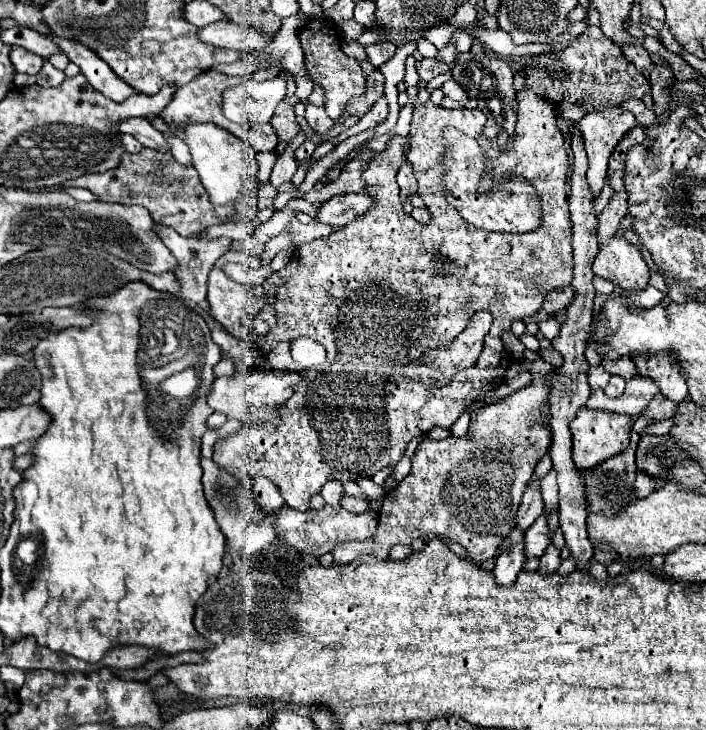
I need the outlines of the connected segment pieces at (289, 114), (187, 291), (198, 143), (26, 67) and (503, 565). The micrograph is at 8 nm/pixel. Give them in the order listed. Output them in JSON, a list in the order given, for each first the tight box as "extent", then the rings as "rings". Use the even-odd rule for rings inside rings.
[{"extent":[270,101,298,143],"rings":[[[284,101],[280,102],[274,112],[274,119],[270,121],[274,131],[278,133],[280,143],[290,143],[298,135],[298,123],[294,107]]]},{"extent":[152,223,230,309],"rings":[[[154,223],[152,231],[156,235],[160,235],[160,241],[170,249],[170,253],[176,257],[178,261],[178,267],[176,267],[176,275],[178,275],[178,281],[182,285],[182,291],[180,295],[198,303],[198,307],[204,307],[208,309],[208,301],[206,301],[206,283],[208,283],[208,273],[210,269],[214,267],[216,259],[228,249],[228,243],[230,239],[222,237],[222,239],[216,239],[216,241],[198,241],[198,239],[186,239],[182,235],[178,235],[172,227],[166,227],[166,225],[160,225],[160,223]]]},{"extent":[186,123,258,205],"rings":[[[196,123],[196,125],[186,125],[186,145],[190,147],[194,169],[198,171],[202,185],[206,187],[212,203],[216,205],[230,205],[238,203],[242,197],[250,195],[252,187],[258,187],[258,165],[254,159],[254,149],[242,141],[240,137],[212,125],[212,123]]]},{"extent":[12,47,44,75],"rings":[[[12,47],[12,65],[16,67],[18,73],[28,73],[28,75],[38,75],[38,71],[44,67],[44,57],[24,49],[24,47]]]},{"extent":[494,543,528,585],"rings":[[[524,543],[508,545],[508,549],[496,559],[496,567],[494,567],[496,583],[500,583],[500,585],[516,583],[516,577],[522,571],[526,559],[528,557],[526,557],[526,545]]]}]

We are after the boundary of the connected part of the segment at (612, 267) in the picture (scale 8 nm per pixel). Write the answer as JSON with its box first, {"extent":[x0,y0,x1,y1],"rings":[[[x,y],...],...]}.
{"extent":[592,237,650,291],"rings":[[[614,237],[606,245],[600,245],[592,269],[598,277],[610,279],[624,291],[644,289],[650,279],[642,253],[624,237]]]}

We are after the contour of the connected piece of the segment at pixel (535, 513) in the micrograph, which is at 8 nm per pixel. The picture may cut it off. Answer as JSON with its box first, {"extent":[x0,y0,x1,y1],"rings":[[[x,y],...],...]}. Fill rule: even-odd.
{"extent":[518,479,544,531],"rings":[[[538,479],[538,481],[532,481],[530,487],[524,491],[522,505],[518,511],[518,527],[526,531],[542,513],[544,513],[544,499],[542,499],[542,487]]]}

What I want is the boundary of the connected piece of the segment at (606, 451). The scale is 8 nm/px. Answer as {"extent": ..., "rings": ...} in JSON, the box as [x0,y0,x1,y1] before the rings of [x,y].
{"extent":[570,407,638,469],"rings":[[[582,407],[580,413],[576,413],[576,419],[570,423],[572,445],[574,445],[572,459],[574,459],[576,467],[588,469],[588,467],[594,467],[596,463],[624,451],[630,443],[630,431],[632,431],[636,417],[638,415],[620,415],[620,413],[612,413],[612,411]]]}

